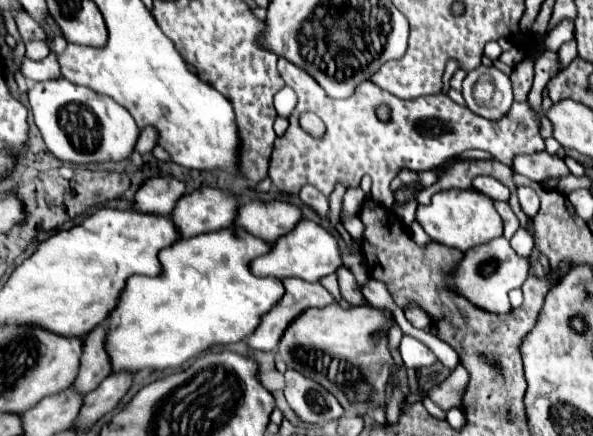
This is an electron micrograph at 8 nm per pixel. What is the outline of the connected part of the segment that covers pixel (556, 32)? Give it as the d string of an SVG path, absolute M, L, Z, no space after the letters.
M563 20L544 39L545 48L557 52L563 43L574 38L575 27L572 20Z

